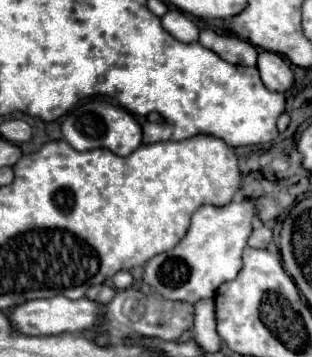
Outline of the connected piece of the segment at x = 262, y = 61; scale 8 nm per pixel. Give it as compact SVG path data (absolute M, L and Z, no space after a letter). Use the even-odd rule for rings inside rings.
M260 51L256 67L260 71L260 77L262 77L264 85L270 91L286 93L294 85L294 73L292 73L290 65L284 61L284 57L280 57L278 53Z

